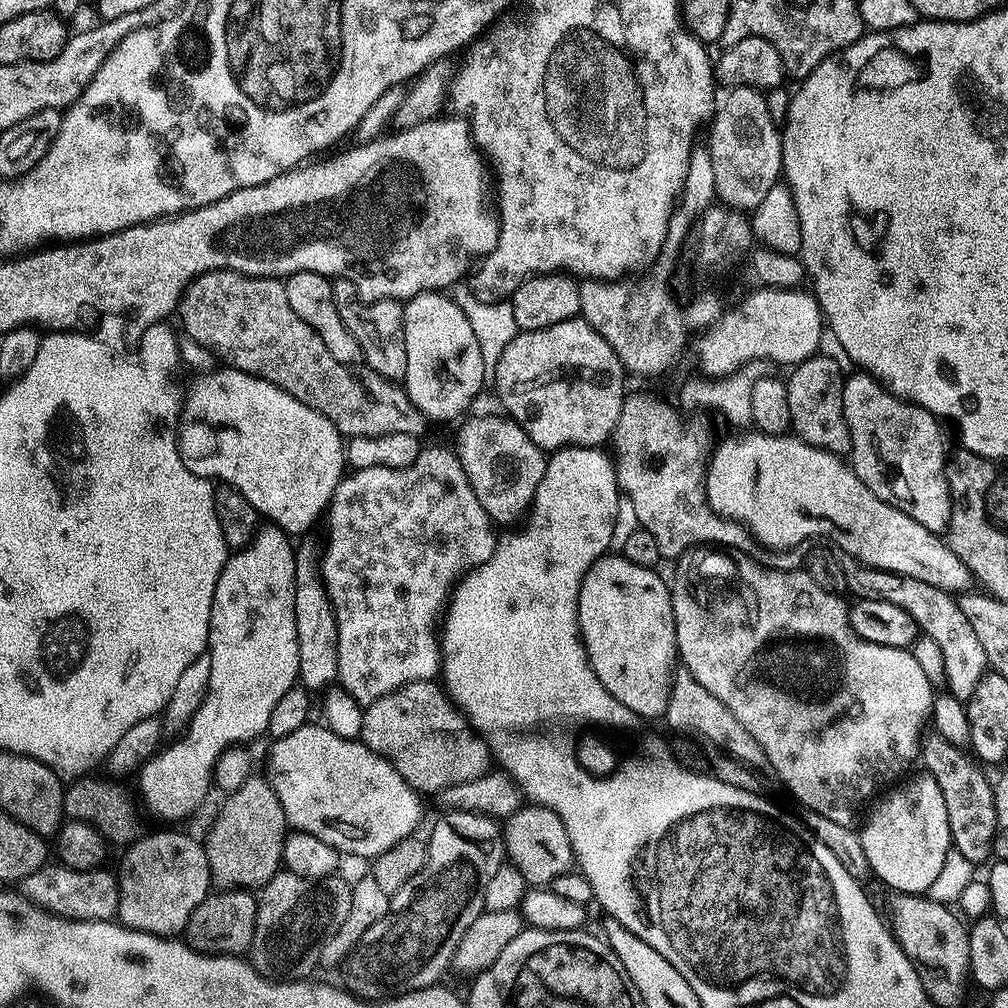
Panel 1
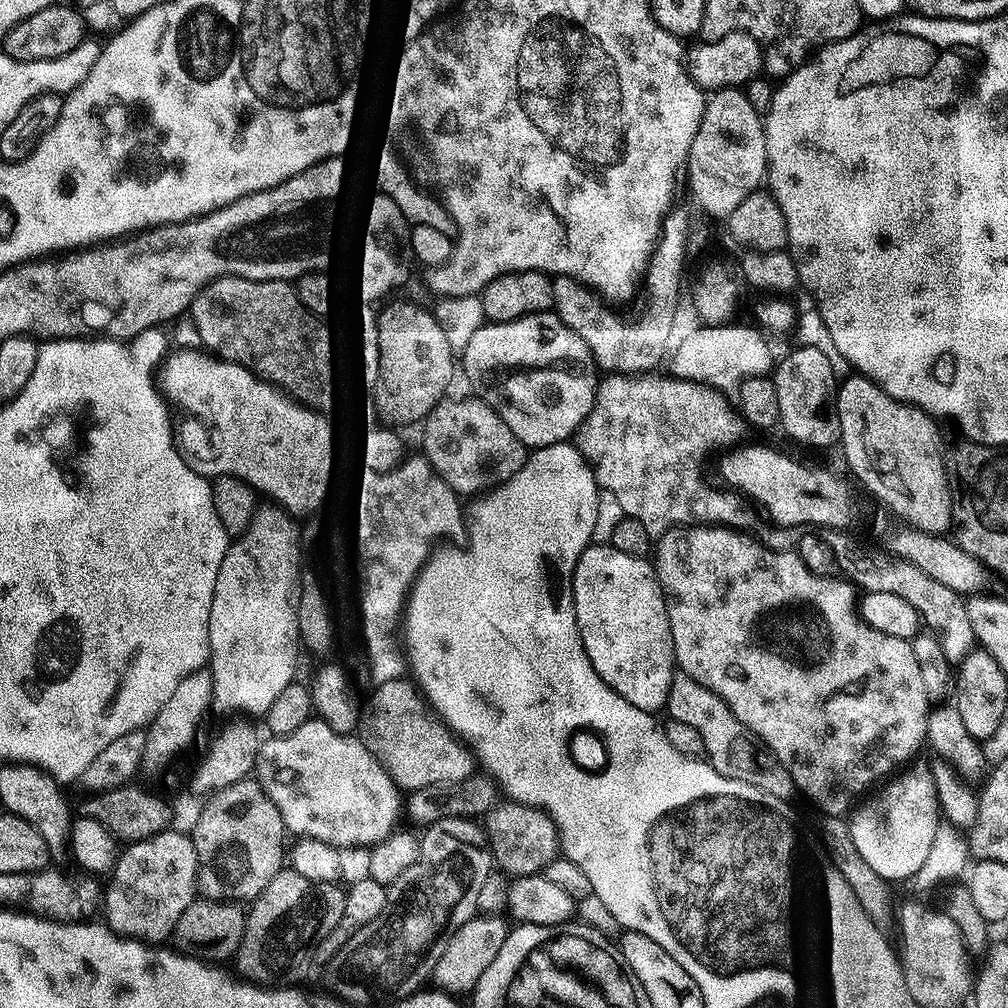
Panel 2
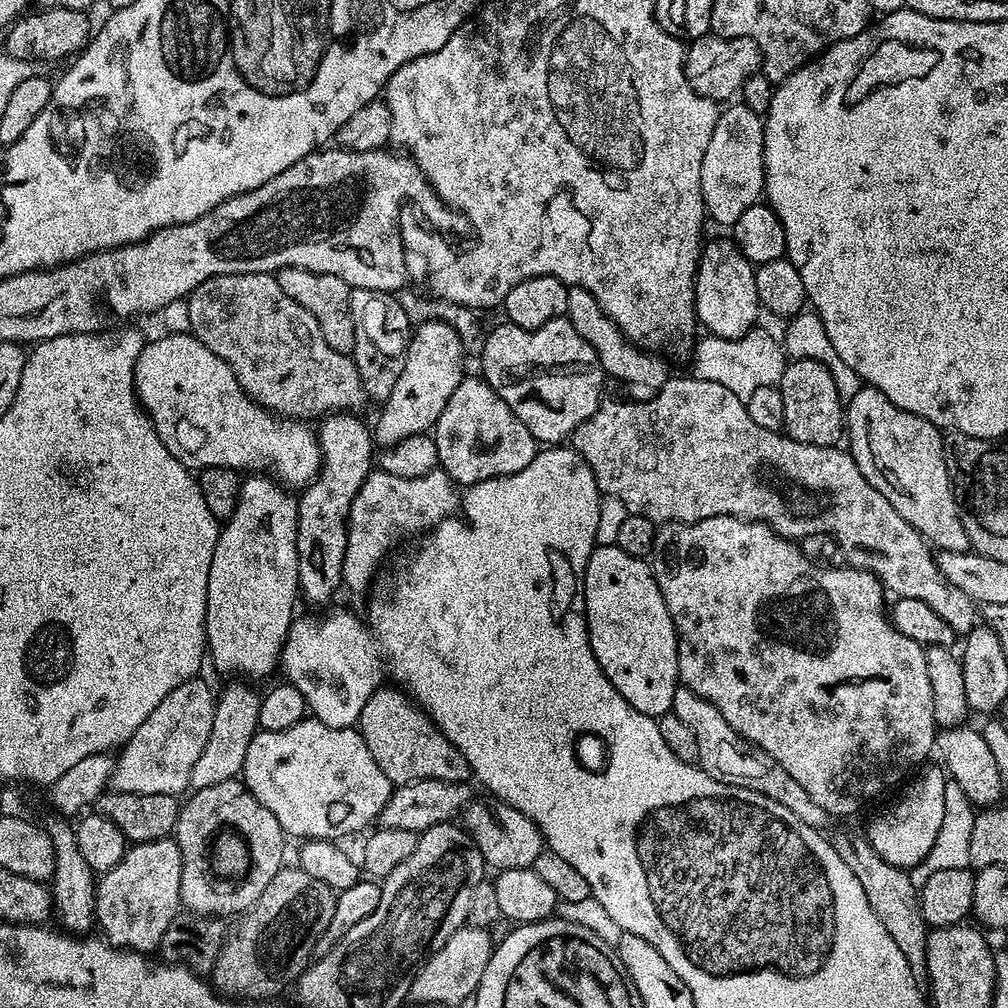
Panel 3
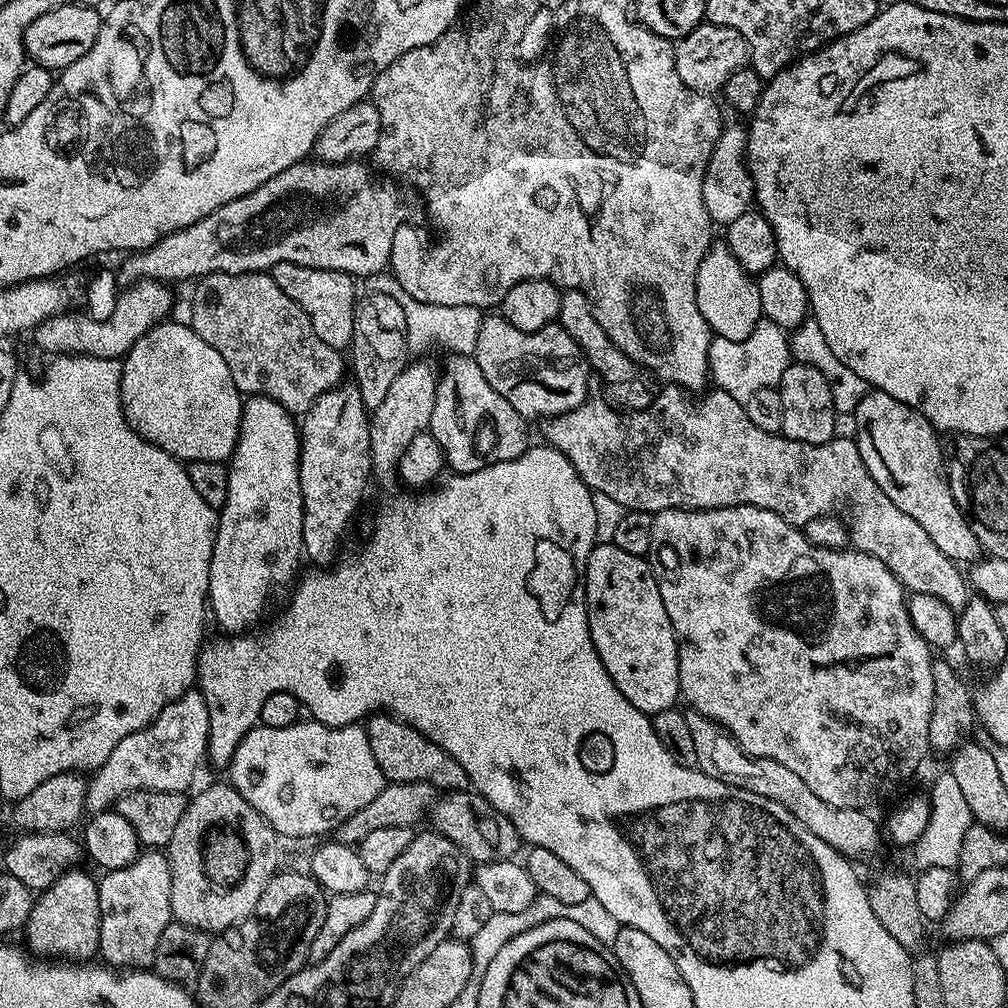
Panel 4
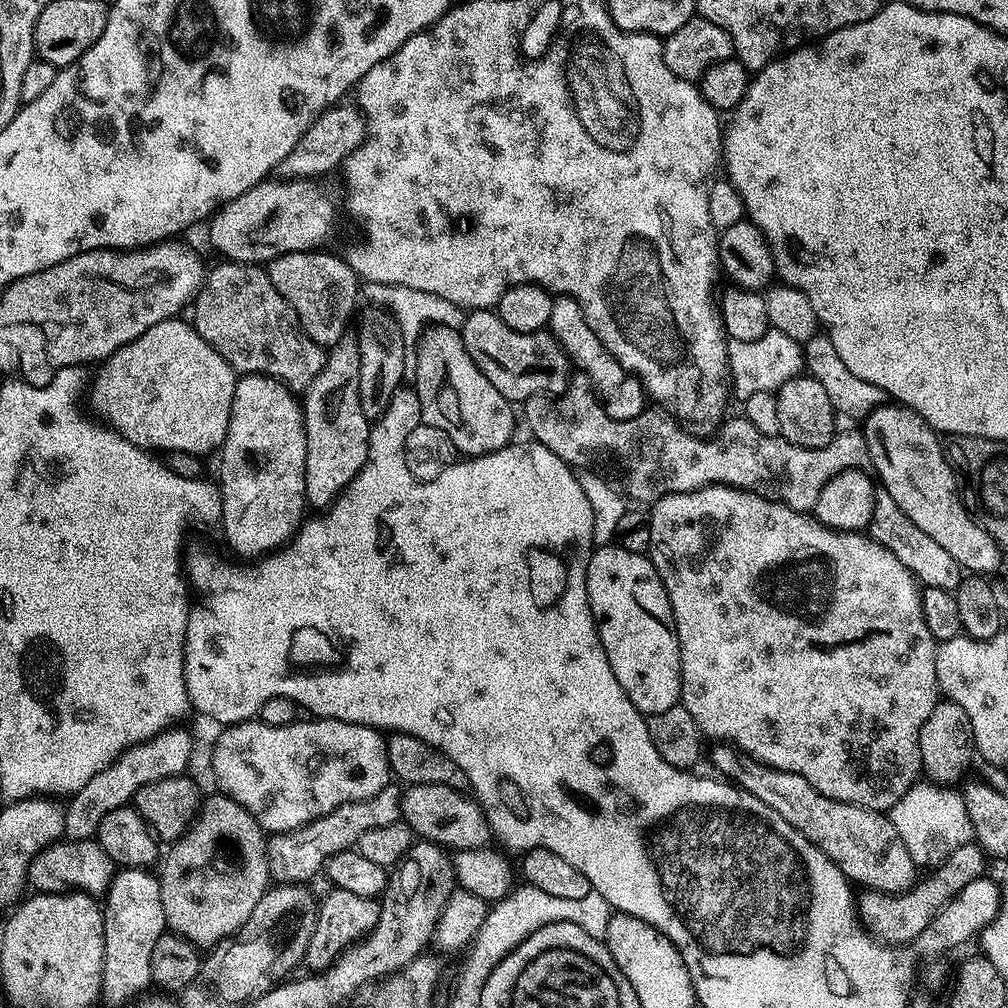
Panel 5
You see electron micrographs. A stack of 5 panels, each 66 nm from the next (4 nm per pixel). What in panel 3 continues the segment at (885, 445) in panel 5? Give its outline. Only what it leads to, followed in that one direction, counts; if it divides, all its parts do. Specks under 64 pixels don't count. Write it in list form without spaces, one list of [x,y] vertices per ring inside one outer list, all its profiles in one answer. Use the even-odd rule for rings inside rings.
[[[862,386],[854,398],[846,402],[846,444],[854,462],[858,462],[858,470],[862,470],[866,482],[870,482],[870,486],[874,486],[878,494],[884,495],[890,506],[894,506],[894,510],[898,510],[898,514],[902,514],[902,518],[906,518],[906,522],[910,522],[910,526],[914,526],[914,530],[918,530],[933,549],[940,552],[969,551],[966,526],[962,526],[960,507],[956,501],[956,489],[952,486],[944,461],[944,437],[941,429],[918,414],[910,414],[894,406],[894,402],[890,402],[890,398],[886,398],[886,394],[882,394],[877,388]]]

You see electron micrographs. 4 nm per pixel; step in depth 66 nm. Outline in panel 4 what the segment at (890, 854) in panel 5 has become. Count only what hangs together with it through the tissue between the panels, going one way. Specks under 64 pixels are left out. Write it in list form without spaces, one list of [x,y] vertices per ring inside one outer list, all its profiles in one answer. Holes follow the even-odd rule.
[[[691,710],[684,712],[686,726],[690,726],[690,735],[694,741],[694,754],[696,755],[696,768],[708,776],[715,776],[724,780],[730,786],[738,786],[742,790],[750,790],[750,794],[758,794],[762,798],[770,798],[778,802],[778,806],[786,806],[810,834],[822,838],[826,846],[830,846],[845,858],[868,856],[880,848],[882,828],[868,817],[867,811],[859,808],[839,808],[830,806],[830,802],[822,802],[807,788],[806,782],[798,778],[782,762],[774,762],[770,758],[749,756],[742,750],[742,746],[723,728],[717,726],[710,718]]]

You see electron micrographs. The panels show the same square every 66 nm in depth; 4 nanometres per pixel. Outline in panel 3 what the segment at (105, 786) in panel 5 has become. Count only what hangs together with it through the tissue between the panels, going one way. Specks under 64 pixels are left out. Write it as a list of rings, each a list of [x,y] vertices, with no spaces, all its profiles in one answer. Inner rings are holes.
[[[201,678],[188,680],[182,686],[170,690],[158,706],[154,706],[150,718],[134,730],[134,734],[119,749],[112,771],[111,787],[118,792],[134,794],[170,794],[179,797],[190,788],[190,773],[194,762],[202,758],[206,742],[210,742],[210,726],[214,726],[216,696],[214,688]]]

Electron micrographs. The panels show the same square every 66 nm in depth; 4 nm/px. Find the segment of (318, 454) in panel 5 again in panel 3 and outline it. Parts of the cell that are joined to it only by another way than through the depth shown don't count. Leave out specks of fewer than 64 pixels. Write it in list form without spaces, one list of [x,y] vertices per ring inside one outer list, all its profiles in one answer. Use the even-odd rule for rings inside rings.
[[[348,410],[331,413],[319,421],[320,472],[298,496],[298,578],[300,596],[312,604],[328,604],[332,591],[345,579],[346,534],[350,506],[374,468],[374,432]]]

